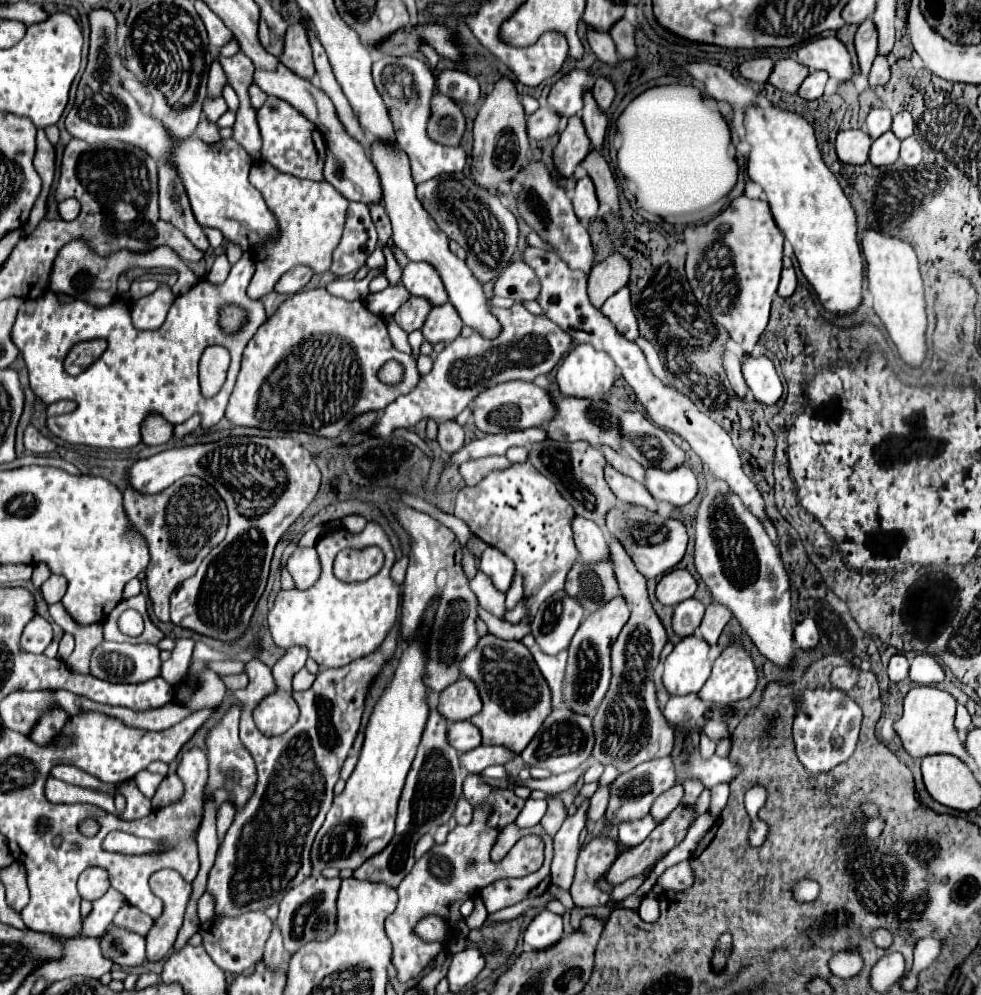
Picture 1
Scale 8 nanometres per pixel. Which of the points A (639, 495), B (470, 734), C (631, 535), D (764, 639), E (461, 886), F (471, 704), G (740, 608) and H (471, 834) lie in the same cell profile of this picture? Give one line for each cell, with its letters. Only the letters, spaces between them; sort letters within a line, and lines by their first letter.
A
B
C
D G
E H
F

